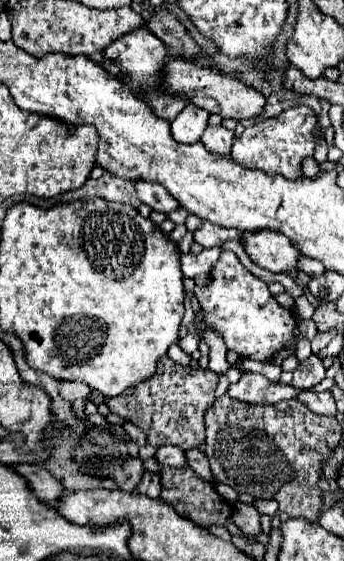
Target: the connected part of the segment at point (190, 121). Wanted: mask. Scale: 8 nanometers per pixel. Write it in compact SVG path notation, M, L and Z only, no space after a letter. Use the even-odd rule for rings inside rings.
M188 103L172 121L172 137L180 143L196 143L206 127L208 127L208 113Z

